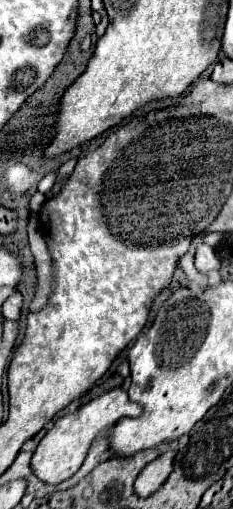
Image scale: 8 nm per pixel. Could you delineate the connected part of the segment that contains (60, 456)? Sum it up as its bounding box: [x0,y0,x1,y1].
[31,388,141,484]

